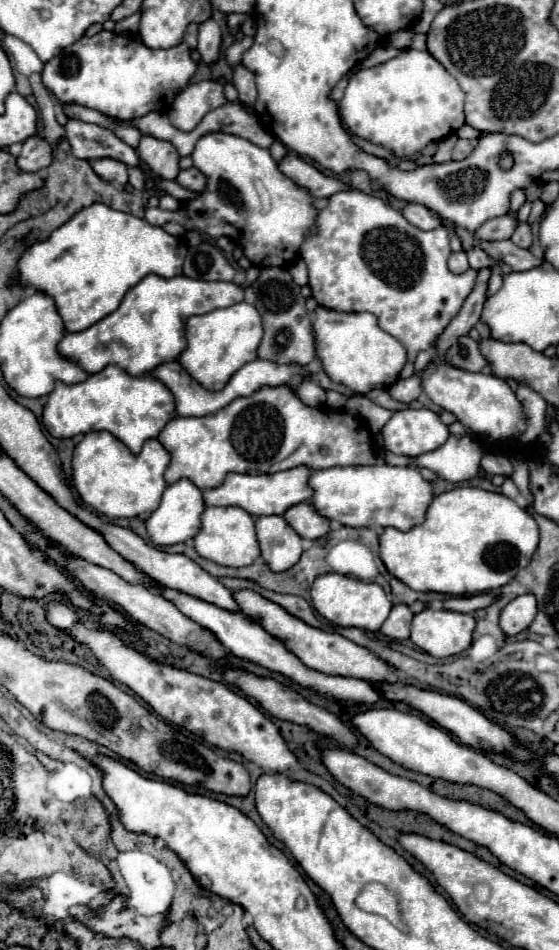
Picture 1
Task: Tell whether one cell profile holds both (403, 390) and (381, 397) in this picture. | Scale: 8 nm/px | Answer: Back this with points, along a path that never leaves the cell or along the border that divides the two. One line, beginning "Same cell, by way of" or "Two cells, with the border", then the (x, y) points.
Two cells, with the border (387, 390), (388, 393), (390, 393), (390, 397), (392, 397), (392, 399), (395, 399), (396, 401), (402, 403), (409, 404)

